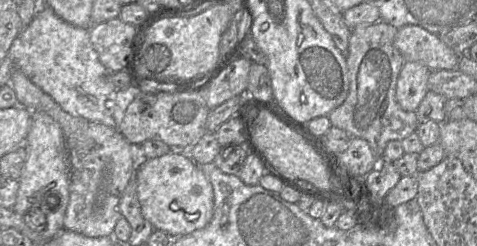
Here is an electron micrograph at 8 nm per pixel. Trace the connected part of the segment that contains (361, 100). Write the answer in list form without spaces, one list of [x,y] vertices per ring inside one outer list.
[[[383,20],[351,29],[345,55],[350,83],[348,96],[328,115],[331,126],[344,130],[352,138],[366,140],[379,161],[389,141],[403,140],[419,125],[416,113],[403,110],[396,100],[397,79],[405,62],[394,45],[397,31],[398,28]]]

